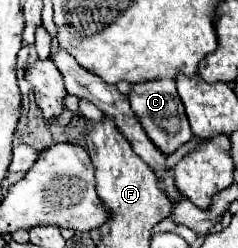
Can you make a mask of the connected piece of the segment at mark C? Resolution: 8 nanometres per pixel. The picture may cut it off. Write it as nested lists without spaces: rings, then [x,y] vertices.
[[[156,79],[156,81],[144,81],[144,83],[136,83],[132,85],[130,93],[130,107],[132,111],[138,115],[144,131],[148,133],[148,137],[152,139],[152,143],[156,143],[156,147],[170,155],[174,153],[180,145],[188,143],[194,135],[190,131],[188,119],[186,119],[186,111],[184,105],[176,93],[176,85],[172,79]]]

